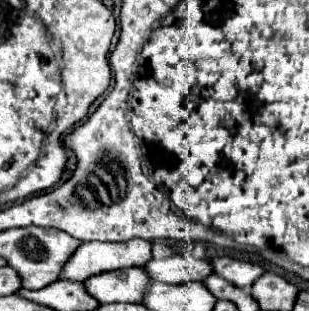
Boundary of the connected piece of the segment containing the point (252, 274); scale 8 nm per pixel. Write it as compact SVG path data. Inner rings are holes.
M214 258L212 264L216 264L216 272L218 276L226 278L228 282L240 286L240 288L248 288L252 286L266 270L258 264L252 262L244 262L244 260L234 260L234 258Z

